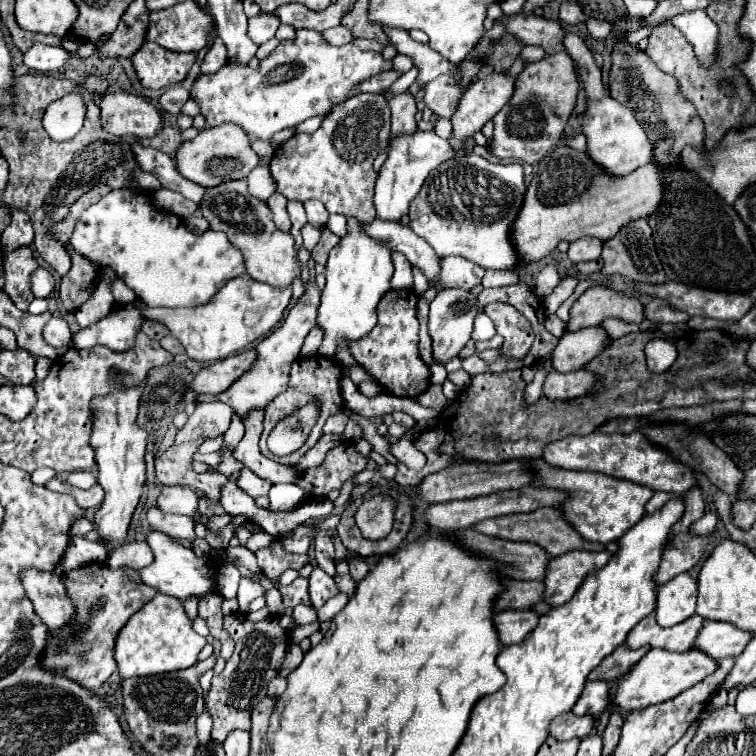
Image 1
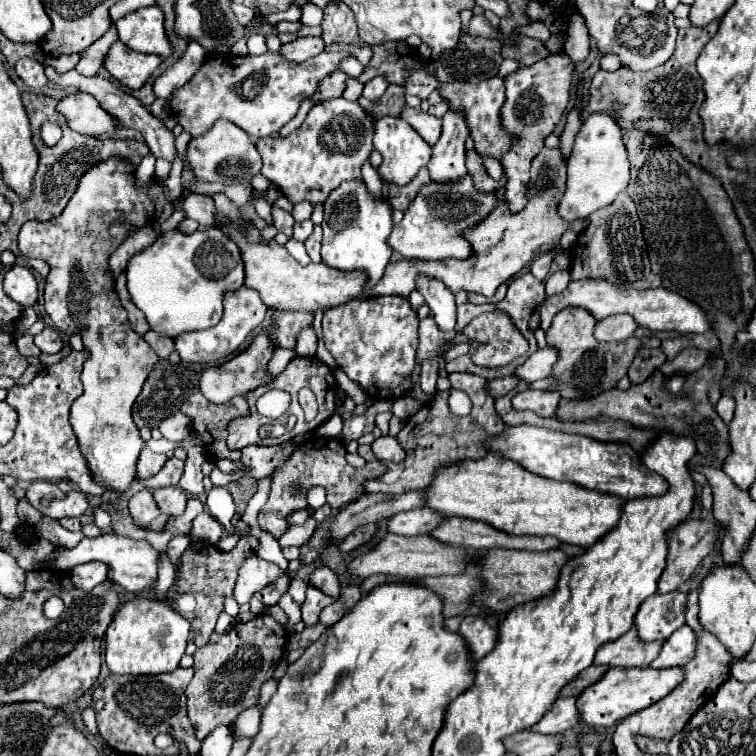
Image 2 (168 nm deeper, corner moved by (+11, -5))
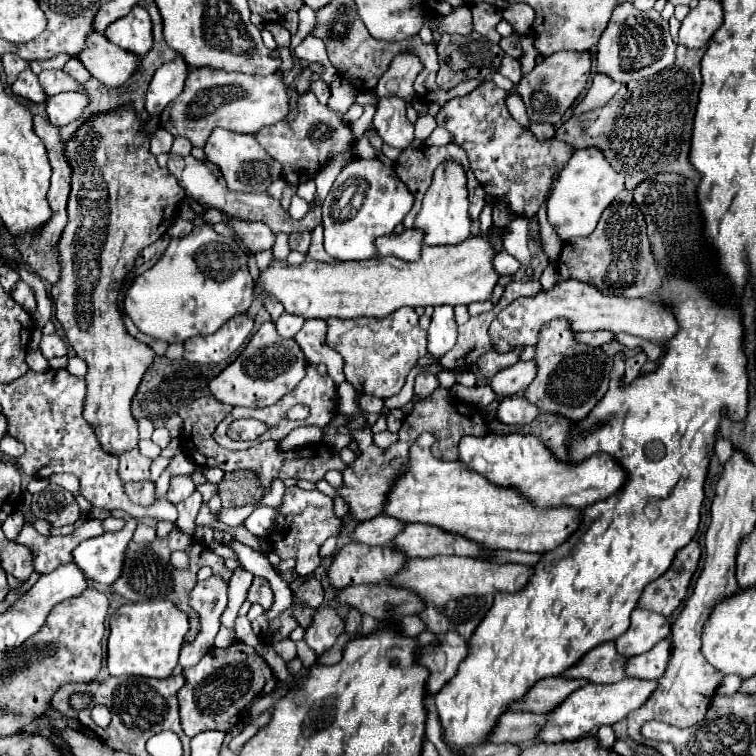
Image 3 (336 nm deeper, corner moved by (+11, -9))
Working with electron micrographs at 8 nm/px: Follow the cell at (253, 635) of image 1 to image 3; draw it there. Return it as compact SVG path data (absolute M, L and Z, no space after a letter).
M235 641L223 649L213 647L197 665L183 669L183 675L187 681L177 693L177 697L181 711L181 727L187 737L195 737L197 733L209 729L225 733L231 731L239 721L249 715L251 705L263 697L265 685L273 685L271 667L265 663L265 659L257 653L255 647L249 647L241 641Z

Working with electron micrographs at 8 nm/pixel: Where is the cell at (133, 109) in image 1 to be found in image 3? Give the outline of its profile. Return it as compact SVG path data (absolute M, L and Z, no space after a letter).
M59 93L53 97L47 97L47 119L55 127L63 127L67 123L77 121L89 99L81 93Z

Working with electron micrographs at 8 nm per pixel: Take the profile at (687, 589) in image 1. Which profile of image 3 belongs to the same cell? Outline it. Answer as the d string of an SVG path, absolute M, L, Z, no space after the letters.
M637 607L631 613L631 627L627 629L625 635L621 635L615 641L615 645L617 651L625 657L641 655L649 651L653 645L657 645L657 641L667 639L669 633L671 633L671 619L667 619L661 613L653 613Z

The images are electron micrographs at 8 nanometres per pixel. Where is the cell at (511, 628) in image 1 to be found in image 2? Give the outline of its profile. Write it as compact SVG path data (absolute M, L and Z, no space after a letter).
M465 617L457 633L465 639L473 663L485 657L497 643L497 629L489 625L483 617Z

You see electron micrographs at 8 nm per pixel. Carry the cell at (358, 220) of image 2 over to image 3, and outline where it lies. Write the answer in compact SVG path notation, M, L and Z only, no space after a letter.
M355 159L343 167L337 175L325 203L323 203L323 227L325 227L325 251L337 261L365 261L377 257L375 239L393 233L395 225L413 207L413 195L405 183L397 179L391 167L385 167L379 159Z

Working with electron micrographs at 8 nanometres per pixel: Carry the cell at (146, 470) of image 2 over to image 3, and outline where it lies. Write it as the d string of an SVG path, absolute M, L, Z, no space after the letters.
M131 449L119 457L119 477L123 483L129 481L149 481L151 459L141 455L139 449Z

